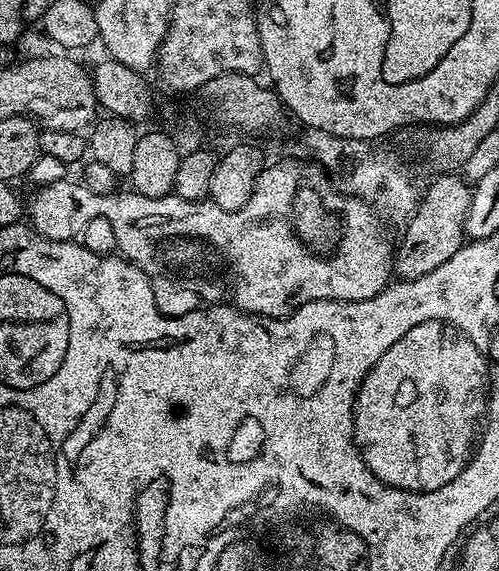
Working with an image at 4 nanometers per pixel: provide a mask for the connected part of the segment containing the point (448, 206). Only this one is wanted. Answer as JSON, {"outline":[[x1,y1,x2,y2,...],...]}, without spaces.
{"outline":[[441,173,438,179,420,196,408,216,405,227,405,240,396,248,393,256,393,270,398,280,423,277,431,269,439,269,443,261,451,261,461,248,465,234,465,218,469,208,471,187,460,174]]}

